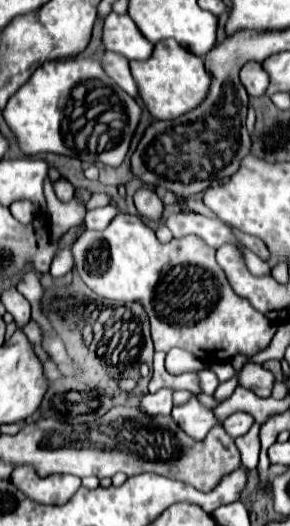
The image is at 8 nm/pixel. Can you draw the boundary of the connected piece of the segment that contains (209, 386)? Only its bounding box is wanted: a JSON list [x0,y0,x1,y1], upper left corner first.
[198,371,220,393]

